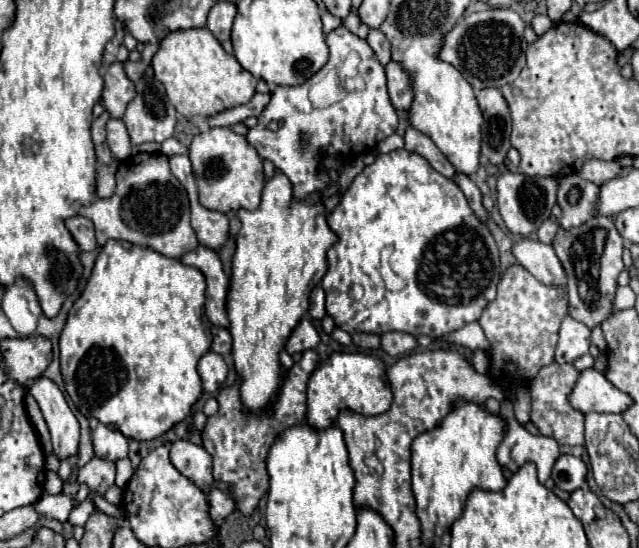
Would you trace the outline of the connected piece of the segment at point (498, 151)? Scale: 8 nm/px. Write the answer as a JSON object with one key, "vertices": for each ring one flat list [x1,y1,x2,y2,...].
{"vertices":[[488,87,478,91,476,95,478,105,484,113,484,125,482,125,482,155,488,157,488,163,500,165,506,159,510,145,510,109,500,93,500,89]]}

